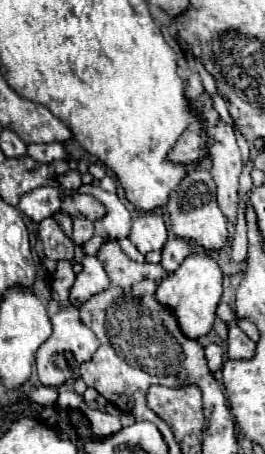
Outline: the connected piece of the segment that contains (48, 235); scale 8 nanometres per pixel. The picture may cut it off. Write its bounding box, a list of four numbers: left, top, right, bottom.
[39,219,75,261]

